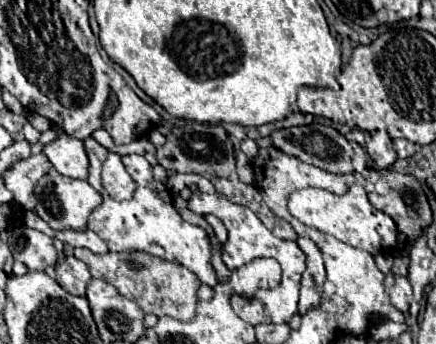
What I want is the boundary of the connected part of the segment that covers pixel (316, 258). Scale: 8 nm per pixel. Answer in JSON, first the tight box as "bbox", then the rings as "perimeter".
{"bbox":[297,237,325,315],"perimeter":[[[299,237],[297,245],[307,255],[307,269],[301,279],[301,297],[299,297],[299,315],[305,315],[307,311],[319,307],[319,303],[321,303],[321,293],[323,293],[323,283],[325,283],[325,267],[323,267],[321,251],[317,249],[317,245],[311,239]]]}

